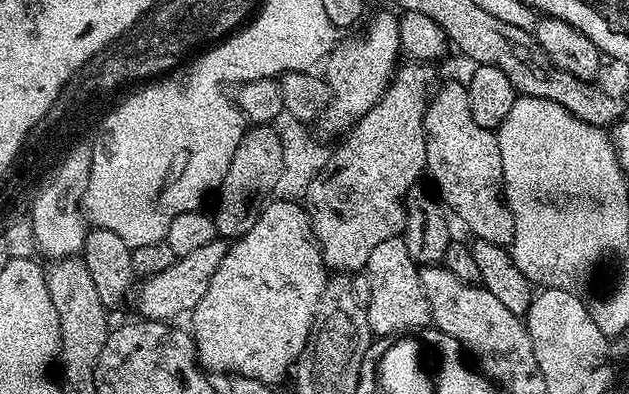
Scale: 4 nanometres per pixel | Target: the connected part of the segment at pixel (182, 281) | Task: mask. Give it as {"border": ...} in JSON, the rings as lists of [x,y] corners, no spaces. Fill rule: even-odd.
{"border":[[[214,240],[176,259],[164,272],[144,279],[135,290],[137,310],[141,313],[138,315],[151,322],[169,322],[177,320],[180,314],[188,315],[195,304],[203,300],[203,292],[207,292],[207,284],[211,284],[211,276],[215,276],[215,268],[219,268],[219,260],[223,260],[226,249],[224,241]]]}

